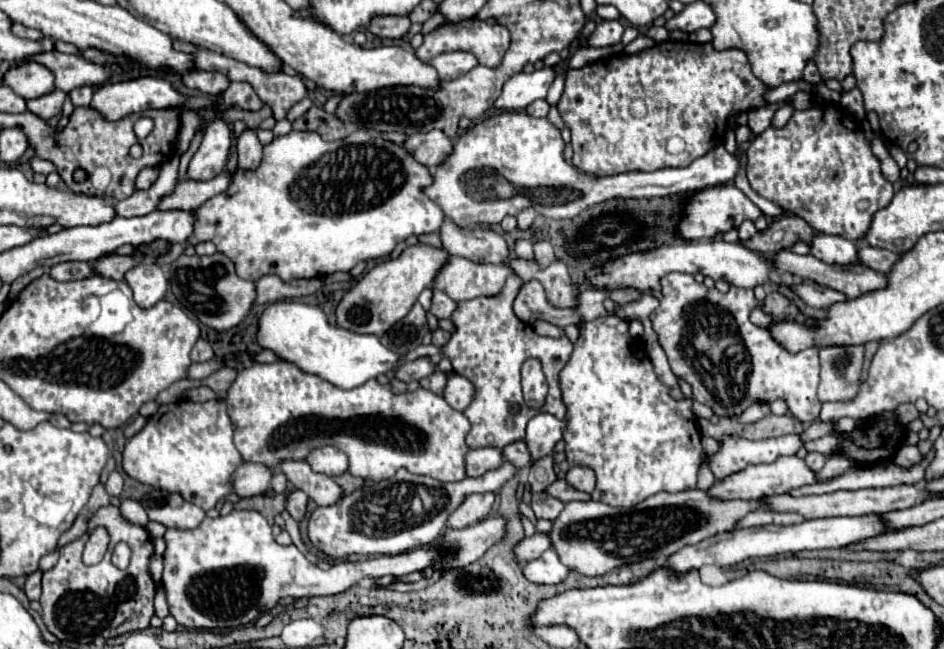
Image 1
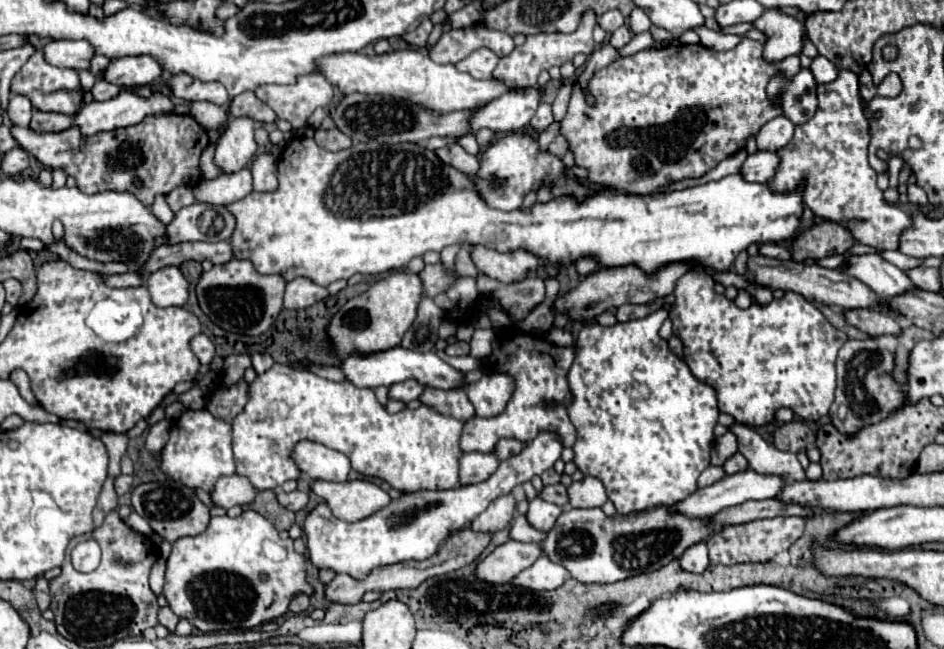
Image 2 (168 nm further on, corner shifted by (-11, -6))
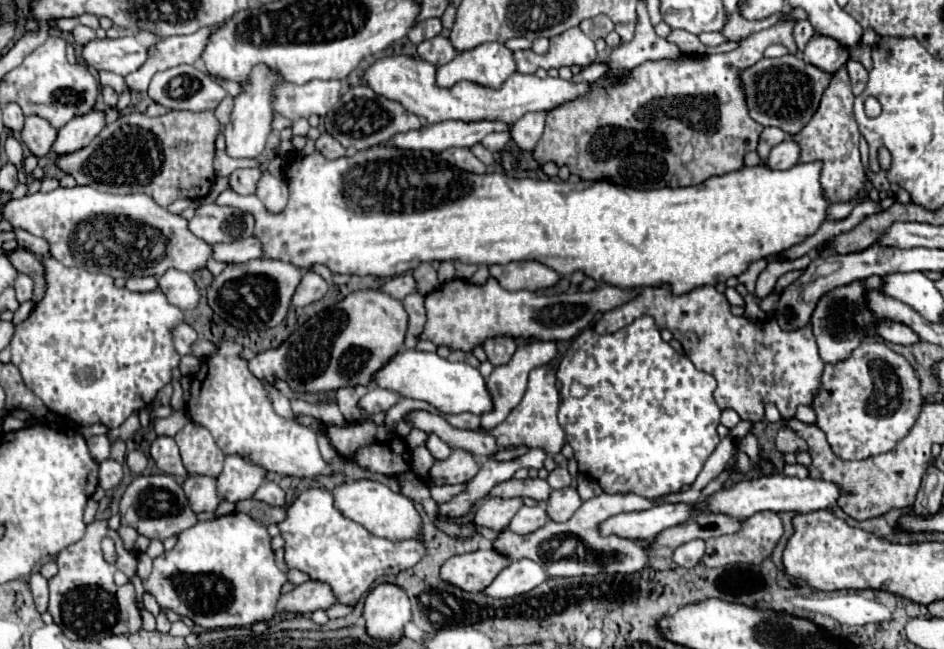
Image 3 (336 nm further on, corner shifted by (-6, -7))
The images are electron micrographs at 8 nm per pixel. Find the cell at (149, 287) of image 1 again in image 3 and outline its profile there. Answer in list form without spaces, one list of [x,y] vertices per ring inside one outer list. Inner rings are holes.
[[[166,270],[166,274],[158,278],[158,288],[166,294],[166,300],[180,310],[196,308],[200,298],[192,276],[180,270]]]

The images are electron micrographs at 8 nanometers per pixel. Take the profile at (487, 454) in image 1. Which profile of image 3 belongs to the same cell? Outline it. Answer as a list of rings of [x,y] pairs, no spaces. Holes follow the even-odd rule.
[[[454,450],[450,458],[436,460],[430,470],[430,480],[438,486],[442,484],[466,484],[474,474],[478,474],[480,462],[466,450]]]

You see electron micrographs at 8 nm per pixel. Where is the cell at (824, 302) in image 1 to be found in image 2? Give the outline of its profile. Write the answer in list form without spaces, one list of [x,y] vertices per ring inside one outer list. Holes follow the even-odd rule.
[[[851,309],[845,313],[845,319],[847,319],[847,323],[869,333],[871,337],[899,335],[901,333],[901,327],[893,315],[875,313],[873,309]]]

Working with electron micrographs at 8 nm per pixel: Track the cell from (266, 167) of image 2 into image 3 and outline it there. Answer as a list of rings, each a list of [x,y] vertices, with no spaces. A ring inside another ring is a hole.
[[[262,172],[262,178],[256,186],[256,196],[270,212],[280,212],[288,202],[288,188],[284,178],[276,178],[270,172]]]

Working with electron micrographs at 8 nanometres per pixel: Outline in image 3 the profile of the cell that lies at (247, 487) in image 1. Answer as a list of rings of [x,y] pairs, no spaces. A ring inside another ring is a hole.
[[[188,476],[184,480],[184,492],[190,500],[190,506],[196,514],[200,512],[214,512],[224,500],[218,494],[218,486],[216,486],[216,478],[210,476]]]

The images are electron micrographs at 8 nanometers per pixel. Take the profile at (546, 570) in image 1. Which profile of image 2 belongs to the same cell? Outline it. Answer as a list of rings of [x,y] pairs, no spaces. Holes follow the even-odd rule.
[[[541,555],[531,567],[523,569],[511,583],[533,591],[551,591],[563,585],[563,581],[567,579],[569,579],[567,569],[563,569],[561,565],[555,565],[553,561],[547,561],[547,557]]]

